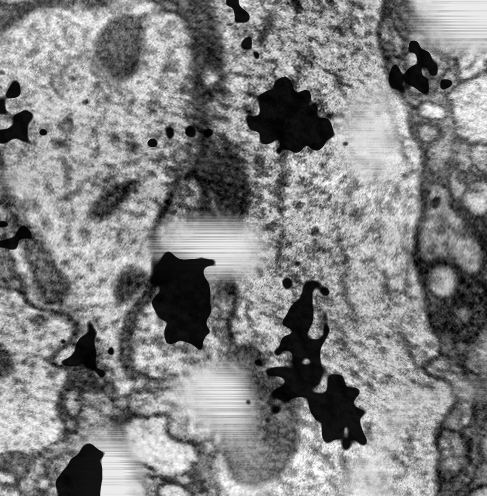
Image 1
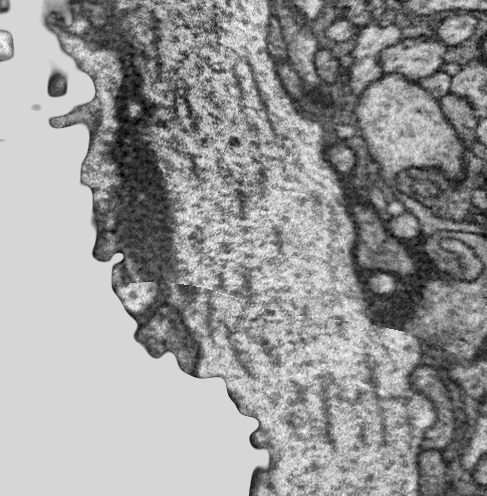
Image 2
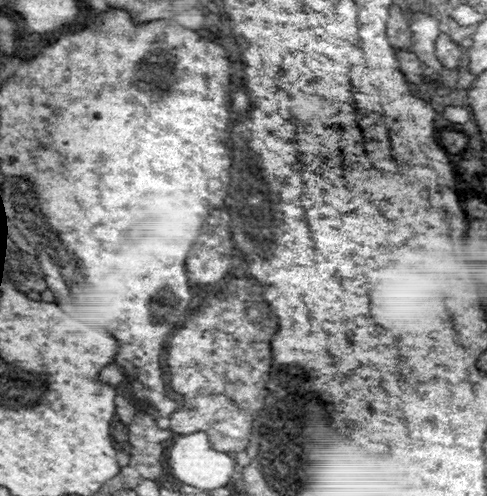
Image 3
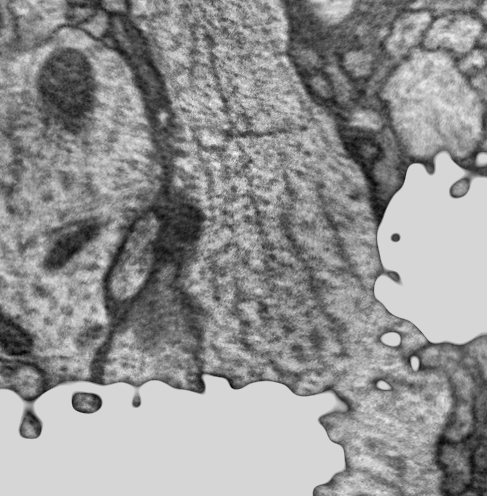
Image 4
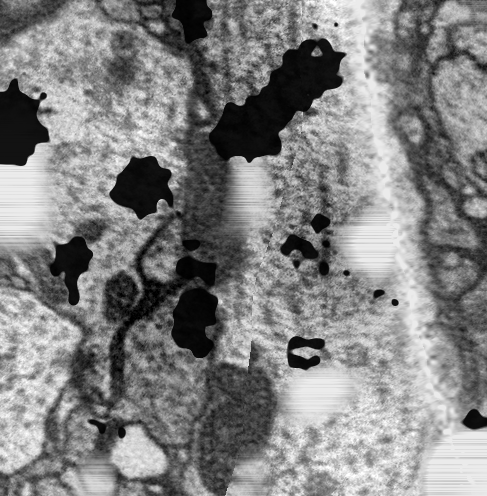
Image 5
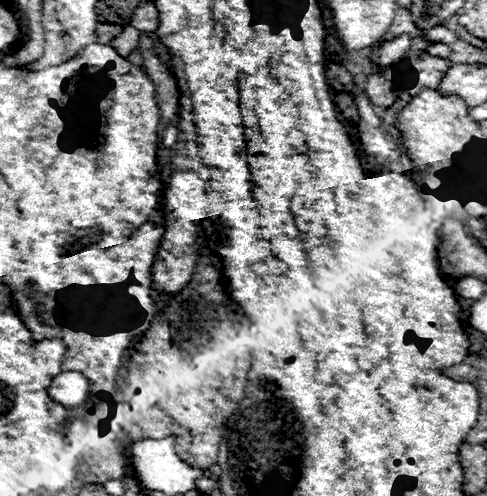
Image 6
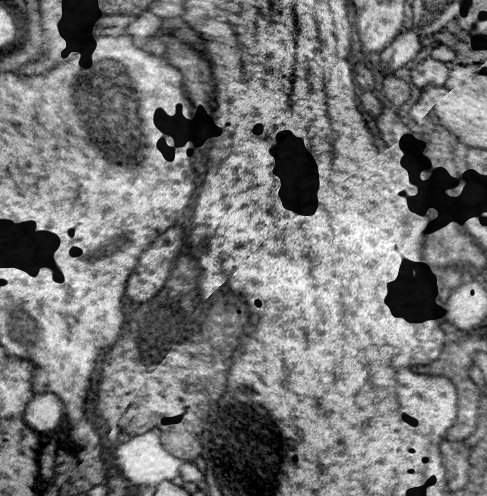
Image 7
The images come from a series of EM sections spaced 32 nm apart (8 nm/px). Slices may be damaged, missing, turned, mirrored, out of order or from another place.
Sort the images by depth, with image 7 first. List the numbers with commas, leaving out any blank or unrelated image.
7, 6, 4, 1, 3, 2, 5

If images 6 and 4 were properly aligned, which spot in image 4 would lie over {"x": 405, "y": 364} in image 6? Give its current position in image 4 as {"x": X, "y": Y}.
{"x": 363, "y": 357}

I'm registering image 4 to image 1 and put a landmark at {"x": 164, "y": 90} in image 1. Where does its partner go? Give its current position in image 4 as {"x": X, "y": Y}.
{"x": 121, "y": 128}

